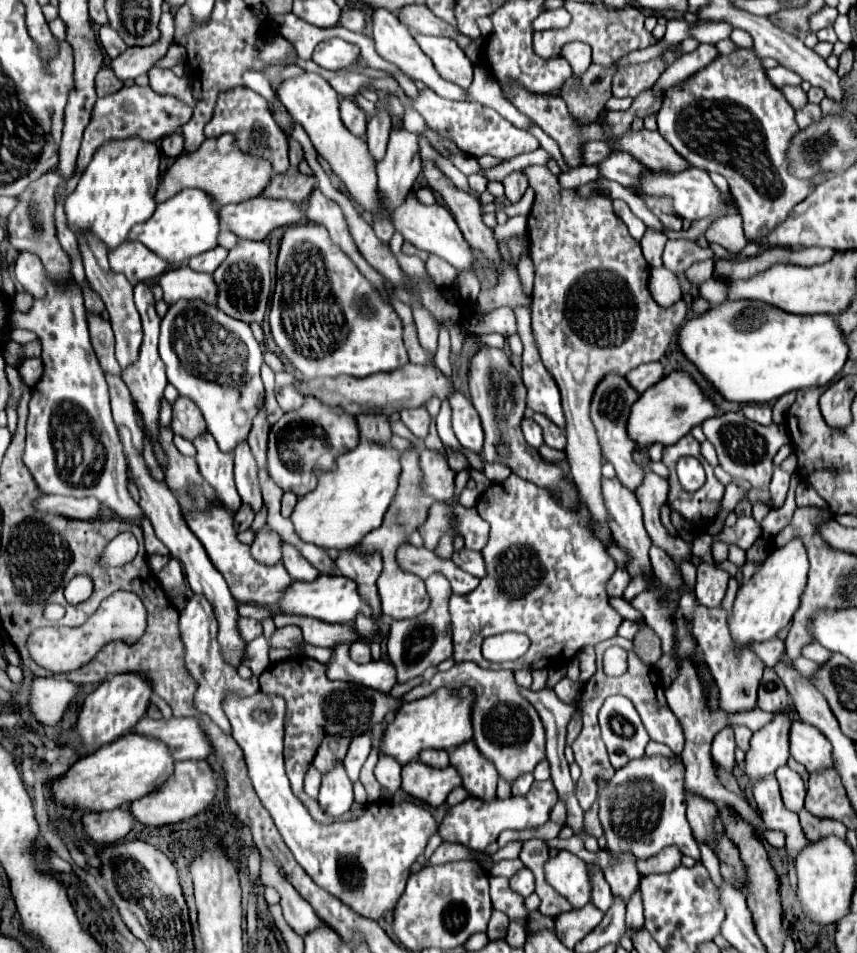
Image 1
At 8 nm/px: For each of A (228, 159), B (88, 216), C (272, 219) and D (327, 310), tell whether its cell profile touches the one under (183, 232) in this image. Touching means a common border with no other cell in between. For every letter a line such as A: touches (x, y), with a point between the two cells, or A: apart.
A: touches (191, 187)
B: touches (142, 221)
C: touches (218, 217)
D: apart

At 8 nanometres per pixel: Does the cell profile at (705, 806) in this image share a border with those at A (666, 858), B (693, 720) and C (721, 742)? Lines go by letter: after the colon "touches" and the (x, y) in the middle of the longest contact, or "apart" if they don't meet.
A: apart
B: touches (702, 796)
C: apart

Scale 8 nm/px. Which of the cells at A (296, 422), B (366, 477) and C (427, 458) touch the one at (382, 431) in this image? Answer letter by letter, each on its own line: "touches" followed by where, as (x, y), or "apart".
A: touches (357, 429)
B: touches (375, 442)
C: apart

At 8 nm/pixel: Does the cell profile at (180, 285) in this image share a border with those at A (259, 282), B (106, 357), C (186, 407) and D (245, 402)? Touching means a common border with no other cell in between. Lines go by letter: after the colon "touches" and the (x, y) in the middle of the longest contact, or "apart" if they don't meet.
A: touches (217, 288)
B: apart
C: apart
D: touches (193, 299)

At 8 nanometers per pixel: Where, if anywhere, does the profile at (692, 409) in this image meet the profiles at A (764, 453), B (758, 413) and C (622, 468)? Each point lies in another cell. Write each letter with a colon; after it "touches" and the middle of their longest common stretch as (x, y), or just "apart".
A: touches (709, 418)
B: apart
C: touches (626, 421)

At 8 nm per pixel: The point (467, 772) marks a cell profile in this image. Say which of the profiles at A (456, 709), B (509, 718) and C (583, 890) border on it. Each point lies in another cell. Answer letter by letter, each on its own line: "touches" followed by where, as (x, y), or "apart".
A: touches (460, 745)
B: touches (485, 757)
C: apart

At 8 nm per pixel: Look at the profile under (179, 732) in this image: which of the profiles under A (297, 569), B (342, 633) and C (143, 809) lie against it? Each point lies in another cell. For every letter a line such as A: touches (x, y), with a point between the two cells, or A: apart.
A: apart
B: apart
C: touches (190, 759)

